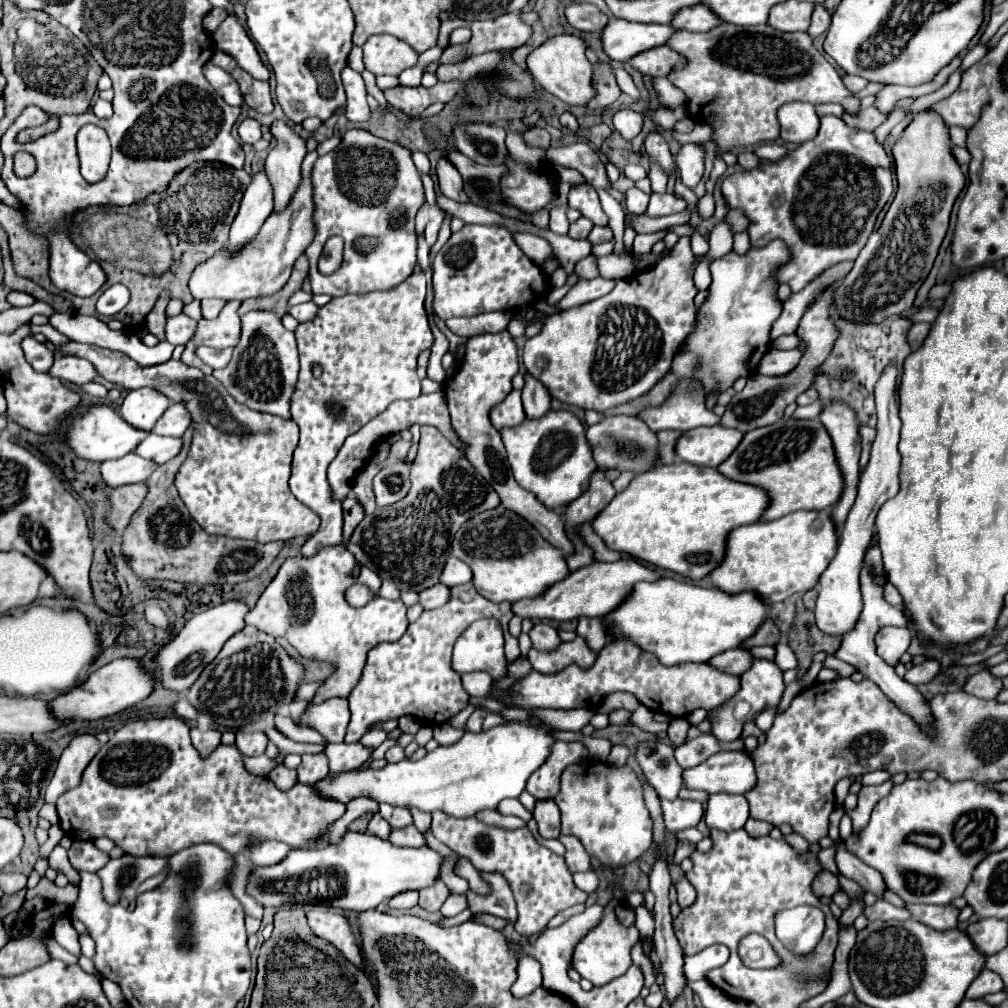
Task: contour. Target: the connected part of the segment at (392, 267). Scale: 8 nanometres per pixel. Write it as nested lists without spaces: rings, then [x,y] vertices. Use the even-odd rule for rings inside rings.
[[[353,128],[343,134],[341,144],[321,156],[313,168],[313,186],[315,186],[315,224],[317,236],[305,250],[309,258],[309,280],[313,294],[327,294],[339,298],[345,294],[367,294],[377,290],[391,290],[399,286],[407,276],[413,274],[417,264],[417,236],[415,236],[415,214],[425,202],[421,174],[411,160],[411,152],[399,144],[381,140],[367,130]],[[331,236],[341,236],[345,240],[343,266],[335,276],[323,276],[317,270],[317,260],[323,252],[323,244]]]

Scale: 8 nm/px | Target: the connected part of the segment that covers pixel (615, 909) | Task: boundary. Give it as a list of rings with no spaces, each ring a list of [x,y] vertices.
[[[611,900],[605,906],[603,920],[575,946],[571,966],[593,984],[607,984],[617,976],[625,974],[631,966],[631,948],[639,940],[639,932],[635,928],[635,912],[619,900]]]

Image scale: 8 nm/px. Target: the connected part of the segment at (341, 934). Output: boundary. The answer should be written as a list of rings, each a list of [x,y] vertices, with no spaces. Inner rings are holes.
[[[316,904],[314,908],[307,912],[307,922],[309,928],[315,932],[315,936],[329,940],[339,952],[355,964],[359,970],[363,970],[363,960],[361,960],[361,950],[355,942],[355,936],[351,932],[351,926],[347,918],[341,914],[331,912],[331,908],[325,904]]]

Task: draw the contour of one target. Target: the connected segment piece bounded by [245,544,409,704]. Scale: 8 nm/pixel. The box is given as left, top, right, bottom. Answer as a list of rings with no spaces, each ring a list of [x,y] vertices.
[[[339,546],[323,548],[313,558],[287,558],[279,568],[273,582],[261,594],[257,606],[247,614],[247,624],[269,632],[271,636],[285,636],[303,658],[323,660],[335,664],[335,672],[325,680],[313,698],[313,704],[325,702],[333,696],[349,696],[351,688],[359,682],[363,674],[363,664],[367,662],[367,652],[381,642],[395,642],[407,630],[407,608],[401,600],[385,600],[377,596],[363,608],[353,608],[347,604],[343,592],[355,584],[367,584],[369,588],[381,588],[381,578],[373,570],[361,568],[359,576],[351,576],[355,570],[353,554]]]

